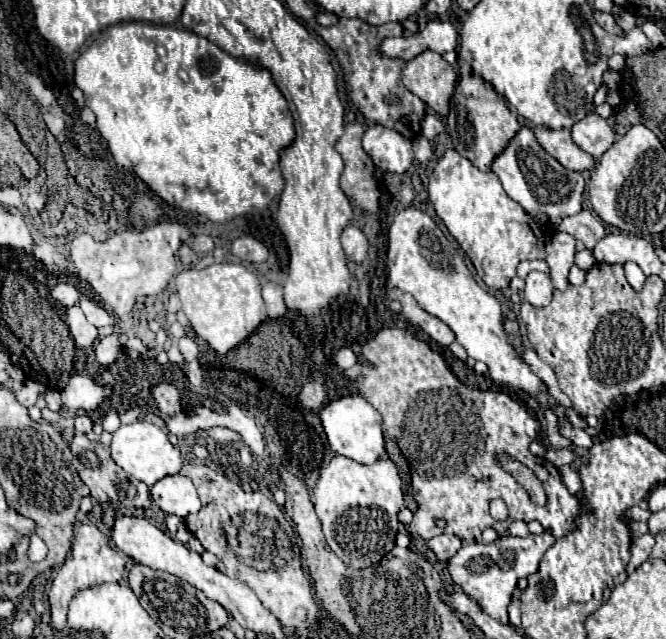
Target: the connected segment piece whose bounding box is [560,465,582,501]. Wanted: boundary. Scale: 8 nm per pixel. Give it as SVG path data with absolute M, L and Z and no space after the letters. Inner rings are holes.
M564 465L564 467L560 467L560 475L562 475L562 481L564 481L566 489L580 501L582 499L580 497L580 493L582 493L582 481L580 481L578 473L570 465Z

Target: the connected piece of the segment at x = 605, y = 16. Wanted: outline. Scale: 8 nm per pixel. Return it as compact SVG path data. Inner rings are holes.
M594 9L594 17L596 17L596 23L600 27L604 27L608 33L622 33L622 29L616 25L616 21L614 21L614 17L610 13L602 13L602 11Z

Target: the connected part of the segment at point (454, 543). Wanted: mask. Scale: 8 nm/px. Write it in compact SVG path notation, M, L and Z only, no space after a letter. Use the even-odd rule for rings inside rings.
M438 535L428 541L428 547L440 561L448 561L460 549L460 545L462 541L456 535Z

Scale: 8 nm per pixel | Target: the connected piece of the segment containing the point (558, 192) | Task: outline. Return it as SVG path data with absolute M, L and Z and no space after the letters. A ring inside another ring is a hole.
M522 125L516 137L508 141L504 153L500 153L496 161L492 161L492 171L500 177L508 197L520 203L526 209L526 213L540 223L558 227L558 223L564 217L576 215L582 209L582 193L584 193L582 175L564 169L552 155L548 155L536 141L534 131L526 125Z

